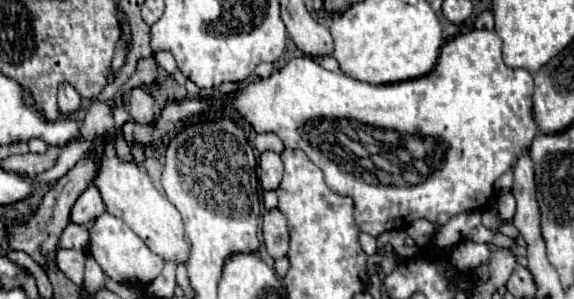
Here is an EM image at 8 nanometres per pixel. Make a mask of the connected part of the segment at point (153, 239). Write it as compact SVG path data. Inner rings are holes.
M112 149L96 155L98 173L92 181L106 205L106 211L114 217L122 217L122 221L158 255L164 255L166 261L174 259L176 263L184 263L188 259L188 241L184 239L184 225L176 207L156 191L146 171L140 171L136 163L122 161Z

